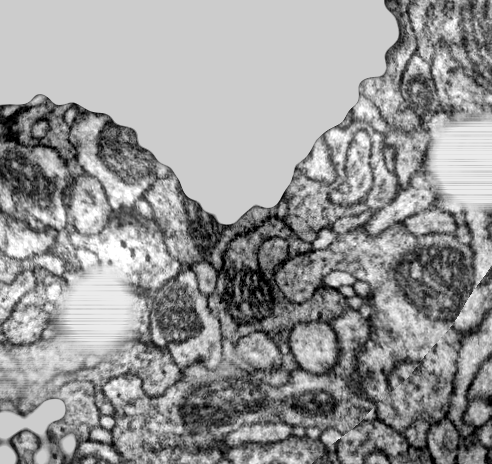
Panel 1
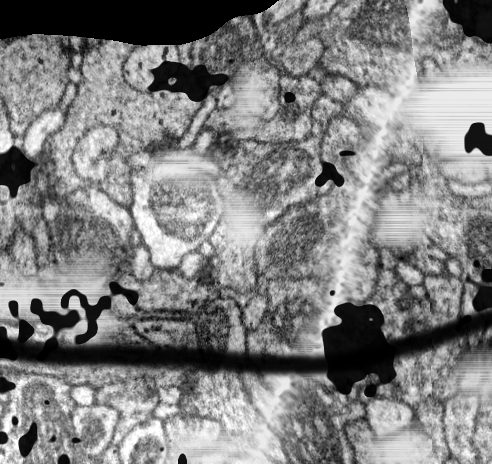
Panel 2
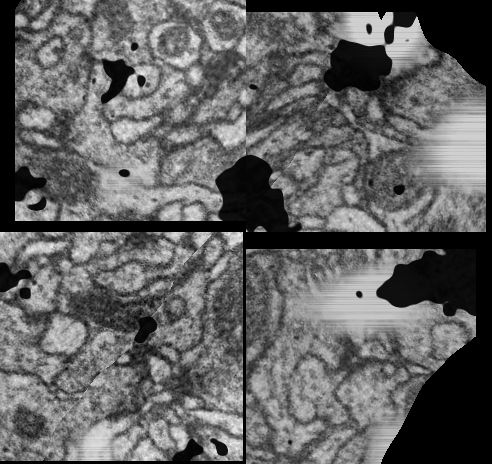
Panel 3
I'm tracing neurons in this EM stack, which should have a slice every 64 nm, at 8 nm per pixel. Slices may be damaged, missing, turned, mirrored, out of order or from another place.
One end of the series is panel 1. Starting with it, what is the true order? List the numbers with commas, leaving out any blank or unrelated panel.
1, 2, 3

